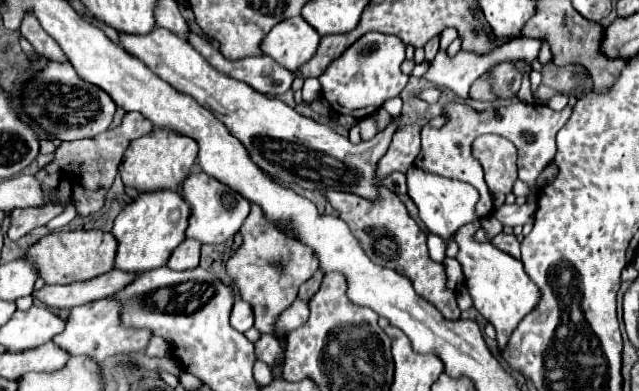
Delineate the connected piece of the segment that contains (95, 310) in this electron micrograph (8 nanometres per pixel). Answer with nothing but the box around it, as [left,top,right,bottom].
[53,297,151,363]

